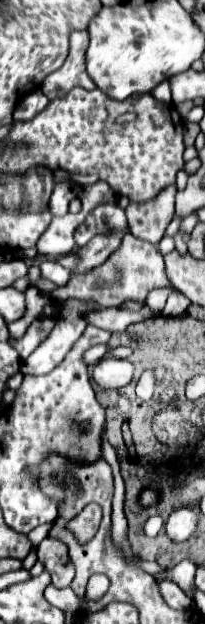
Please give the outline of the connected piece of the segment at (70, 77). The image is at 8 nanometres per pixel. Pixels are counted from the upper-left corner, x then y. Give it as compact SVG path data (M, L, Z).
M73 30L69 36L69 54L63 66L55 72L51 72L43 84L41 92L53 100L67 94L71 88L81 86L85 90L95 90L93 80L89 78L85 70L85 50L89 46L89 34L87 30Z

